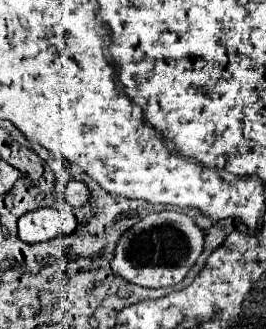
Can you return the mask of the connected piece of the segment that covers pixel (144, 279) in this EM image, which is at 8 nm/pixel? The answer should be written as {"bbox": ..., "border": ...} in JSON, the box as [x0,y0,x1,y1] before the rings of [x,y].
{"bbox":[111,211,205,287],"border":[[[177,211],[151,213],[133,225],[117,243],[115,259],[111,263],[113,271],[127,279],[129,283],[141,287],[171,287],[185,279],[187,271],[195,265],[197,257],[203,251],[205,233],[197,223]]]}

